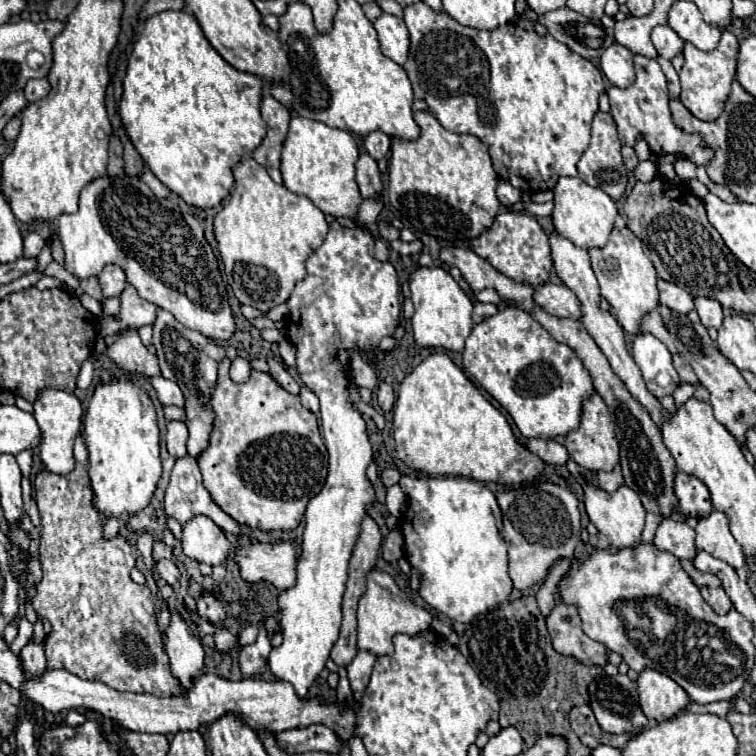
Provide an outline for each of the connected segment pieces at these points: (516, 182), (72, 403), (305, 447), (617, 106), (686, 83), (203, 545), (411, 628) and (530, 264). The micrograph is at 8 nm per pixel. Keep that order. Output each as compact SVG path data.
M415 3L411 7L405 7L405 23L407 23L407 29L411 33L411 51L409 51L409 59L405 63L405 71L413 83L415 99L423 99L429 105L431 113L439 119L439 123L443 127L447 127L449 131L469 133L469 135L479 137L489 147L493 167L503 181L509 181L513 187L523 189L525 193L535 193L535 191L553 189L561 175L577 175L575 165L577 165L579 157L583 155L583 151L587 149L587 143L591 137L591 119L597 113L597 99L603 93L603 75L591 61L583 59L581 55L575 55L567 45L559 43L557 39L551 39L551 35L541 37L535 31L525 31L523 27L513 25L513 23L507 23L503 27L495 27L491 31L465 27L465 25L455 23L453 19L447 19L447 13L443 13L443 11L435 13L425 3Z
M51 389L43 391L41 397L33 403L35 405L35 419L43 431L43 443L37 447L37 453L43 461L43 467L47 467L53 473L65 475L75 467L75 457L73 457L73 441L81 431L81 417L83 417L83 407L79 399L73 393Z
M223 359L219 365L219 379L215 395L211 397L211 409L215 411L215 431L207 451L199 457L199 469L203 475L203 487L211 493L213 501L231 515L239 525L247 525L263 531L289 531L299 525L305 515L307 499L319 493L327 477L327 449L319 435L317 417L307 411L297 395L287 393L269 373L251 371L247 383L235 383L229 377L231 361Z
M635 55L635 71L637 71L637 79L635 79L635 83L631 87L627 87L627 89L611 87L607 91L609 103L611 103L611 117L615 121L615 127L617 127L617 133L619 133L619 141L623 145L633 147L635 139L643 133L647 143L649 143L649 147L651 147L651 151L655 155L667 155L667 153L683 151L689 161L705 167L711 161L713 151L703 145L701 137L679 131L675 127L675 123L671 121L667 81L665 81L665 75L663 75L659 63L655 59L647 59L643 55Z
M723 29L721 41L711 51L701 51L691 43L685 43L683 49L683 69L679 71L681 77L681 95L679 101L689 109L689 113L701 121L715 121L723 113L723 105L731 93L731 83L737 71L737 53L739 53L739 41L737 37Z
M199 515L191 523L183 525L183 551L195 561L207 565L227 565L231 559L231 541L227 535L207 517Z
M371 571L371 575L367 575L367 595L363 595L363 599L359 599L359 611L357 611L357 621L359 621L359 629L357 629L357 647L361 651L369 651L375 657L381 655L393 655L393 637L403 633L403 635L419 635L423 631L429 629L431 623L431 615L417 607L393 581L391 575L383 573L383 571Z
M501 211L495 217L493 227L485 231L481 237L473 239L473 251L481 259L489 261L503 275L515 279L517 283L531 283L533 287L543 285L549 279L549 271L553 267L545 229L539 225L539 221L533 215L521 211L519 213Z

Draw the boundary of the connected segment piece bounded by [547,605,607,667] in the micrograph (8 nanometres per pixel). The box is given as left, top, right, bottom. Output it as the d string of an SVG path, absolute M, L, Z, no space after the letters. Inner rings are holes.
M555 605L547 617L547 629L555 651L561 655L573 655L585 665L603 667L607 663L607 647L583 633L575 607Z

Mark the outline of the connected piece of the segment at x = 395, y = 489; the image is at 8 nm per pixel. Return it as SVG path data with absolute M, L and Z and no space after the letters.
M393 485L387 489L387 509L391 515L395 517L401 517L403 511L405 511L405 505L407 505L407 497L403 495L401 487L399 485Z

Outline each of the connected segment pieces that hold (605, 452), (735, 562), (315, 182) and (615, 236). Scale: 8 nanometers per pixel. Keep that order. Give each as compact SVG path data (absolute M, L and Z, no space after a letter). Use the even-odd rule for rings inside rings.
M591 395L591 399L587 399L587 403L583 403L583 419L577 431L571 431L565 437L565 447L571 455L571 459L591 471L613 471L613 467L619 463L619 441L615 437L615 425L613 419L607 411L607 405L603 403L603 399L599 399L599 395Z
M713 511L709 517L699 519L697 527L697 549L729 563L733 569L743 569L743 549L735 543L735 537L729 531L729 519L721 511Z
M293 117L281 153L281 173L285 187L297 195L305 195L325 215L357 217L361 193L355 183L355 161L359 149L349 131L329 127L319 121Z
M625 227L625 229L613 229L609 243L603 249L591 249L591 265L599 281L601 295L609 301L611 313L619 321L619 325L633 335L643 333L641 331L641 319L655 311L659 301L659 289L657 289L657 273L655 267L647 255L645 245Z

